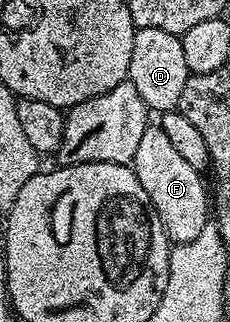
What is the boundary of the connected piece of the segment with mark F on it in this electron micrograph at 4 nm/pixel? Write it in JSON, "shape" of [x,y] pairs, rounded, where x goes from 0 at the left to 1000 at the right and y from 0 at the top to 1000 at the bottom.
{"shape":[[[652,391],[622,404],[570,519],[604,565],[622,565],[622,590],[639,590],[639,615],[657,615],[752,758],[830,752],[913,693],[913,587],[896,562],[891,571],[874,562],[878,537],[757,463],[713,394]]]}

